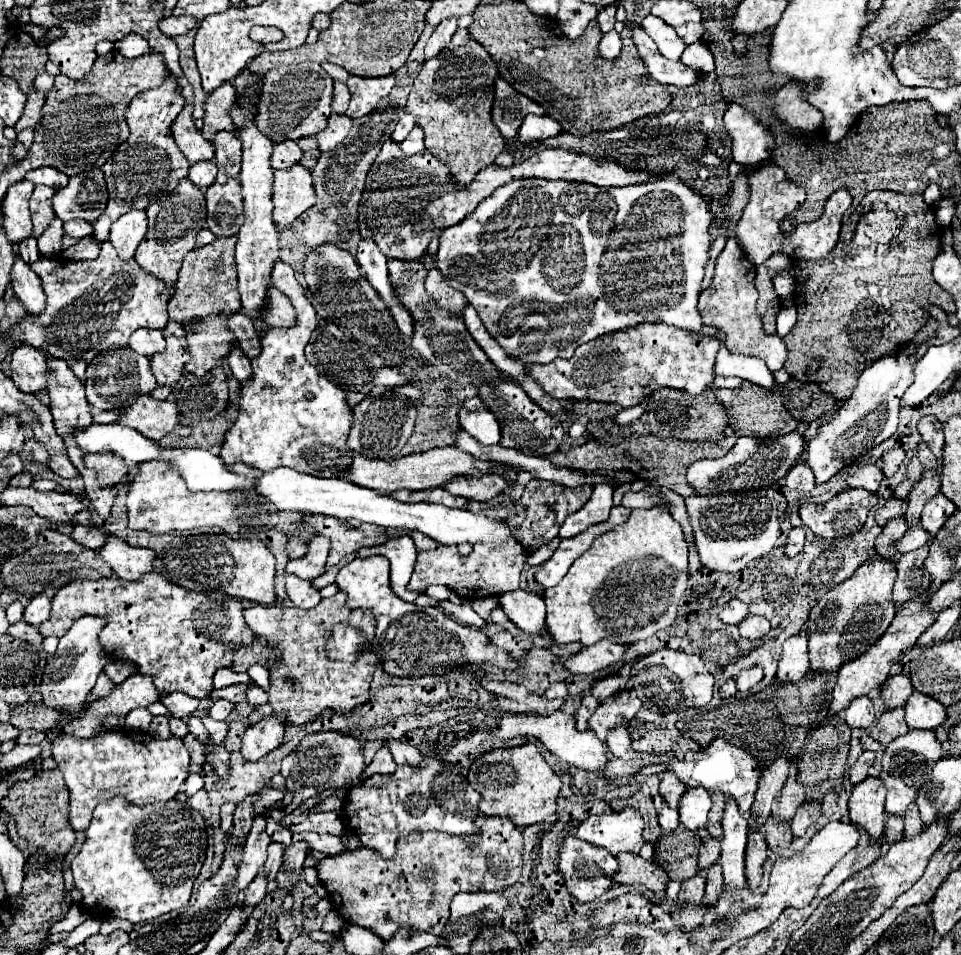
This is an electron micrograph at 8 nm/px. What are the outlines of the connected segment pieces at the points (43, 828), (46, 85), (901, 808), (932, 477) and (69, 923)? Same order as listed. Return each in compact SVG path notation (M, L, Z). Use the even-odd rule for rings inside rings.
M59 768L39 770L33 778L15 782L9 788L7 796L1 800L1 810L7 812L15 820L19 836L25 838L27 844L37 846L33 850L33 854L27 858L27 864L31 868L47 866L49 860L61 858L75 844L75 832L67 826L67 820L65 820L67 802L69 802L69 792L65 788Z
M43 72L41 76L37 76L35 88L37 88L37 92L41 92L41 94L47 96L51 92L51 88L53 88L53 76L49 72Z
M879 772L877 776L885 782L885 786L889 790L887 802L885 802L885 812L891 814L891 816L903 816L907 806L915 802L917 792L913 788L909 788L907 784L903 784L901 780L891 778L887 772Z
M923 472L921 480L913 486L909 498L907 498L907 514L905 514L905 520L909 526L917 526L919 524L919 516L921 516L921 510L925 506L927 500L931 500L935 494L939 492L939 476L935 472Z
M79 903L72 904L67 913L67 916L64 919L53 924L49 930L49 933L56 934L62 931L73 931L77 926L82 924L89 917L89 914L87 914L85 911L87 910L83 908L83 905L81 907Z

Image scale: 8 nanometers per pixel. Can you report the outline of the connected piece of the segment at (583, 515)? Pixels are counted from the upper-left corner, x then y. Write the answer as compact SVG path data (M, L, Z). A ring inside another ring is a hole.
M609 484L593 486L593 496L589 498L589 502L565 520L565 524L559 530L559 536L571 538L571 536L577 536L579 532L587 530L593 524L605 522L609 518L609 510L613 506L611 498L613 498L613 488Z

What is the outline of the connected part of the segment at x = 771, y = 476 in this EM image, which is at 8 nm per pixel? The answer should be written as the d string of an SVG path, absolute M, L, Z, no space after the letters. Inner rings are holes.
M791 432L787 436L777 436L777 438L749 438L741 436L737 438L737 444L723 456L715 460L697 460L693 462L685 476L689 480L689 486L693 486L695 494L707 496L707 494L727 494L727 492L745 492L753 488L767 488L777 484L797 456L803 452L803 438L797 432Z

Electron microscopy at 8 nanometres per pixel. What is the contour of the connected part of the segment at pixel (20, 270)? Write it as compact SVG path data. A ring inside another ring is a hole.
M15 256L15 264L11 270L11 284L27 312L41 314L45 310L45 292L41 288L41 280L19 256Z

